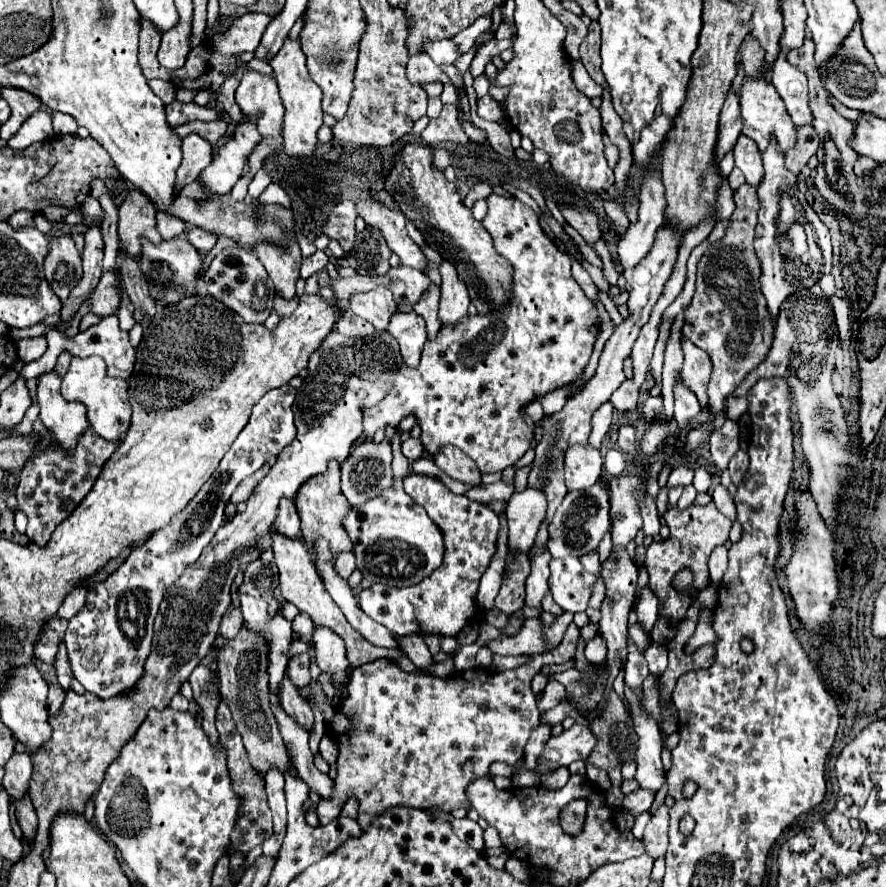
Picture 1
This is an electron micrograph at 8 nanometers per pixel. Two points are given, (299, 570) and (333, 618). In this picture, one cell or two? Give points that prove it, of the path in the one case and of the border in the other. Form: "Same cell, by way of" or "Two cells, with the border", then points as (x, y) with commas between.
Same cell, by way of (311, 600)

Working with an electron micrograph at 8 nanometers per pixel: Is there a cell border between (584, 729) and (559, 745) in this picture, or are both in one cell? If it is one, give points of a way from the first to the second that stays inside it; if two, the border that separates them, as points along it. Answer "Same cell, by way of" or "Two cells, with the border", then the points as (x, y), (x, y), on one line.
Same cell, by way of (582, 737), (570, 744)

